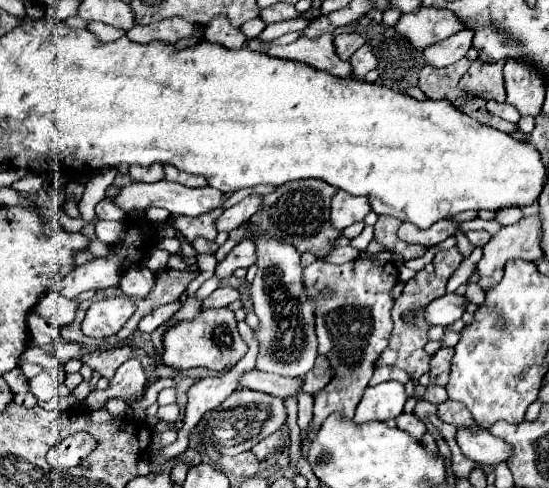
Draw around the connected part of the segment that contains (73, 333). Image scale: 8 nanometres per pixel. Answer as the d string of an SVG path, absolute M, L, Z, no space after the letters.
M81 303L77 307L77 313L75 313L75 321L61 327L61 335L65 341L75 341L75 343L83 343L83 345L91 345L91 343L97 343L95 339L89 339L87 335L83 335L83 331L79 329L81 327L81 321L83 321L83 313L85 313L85 303Z

